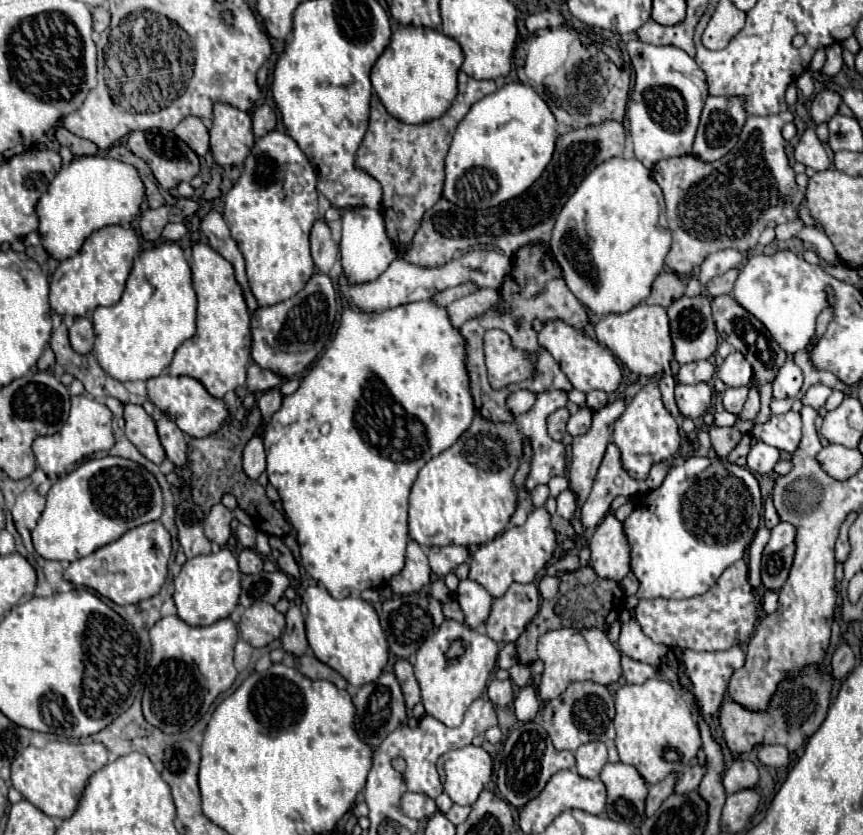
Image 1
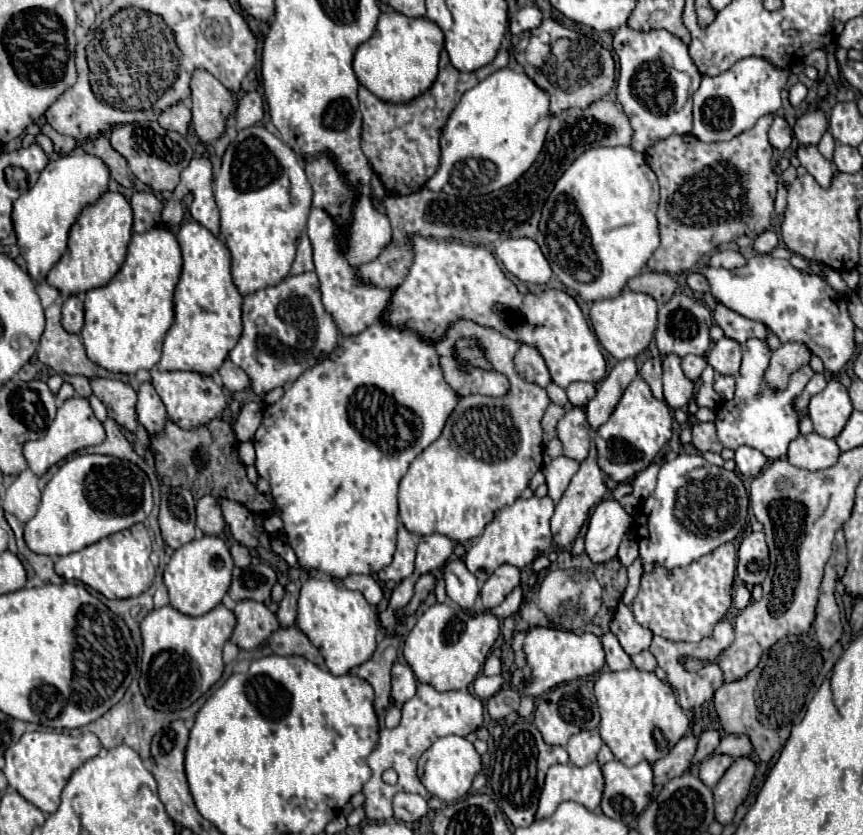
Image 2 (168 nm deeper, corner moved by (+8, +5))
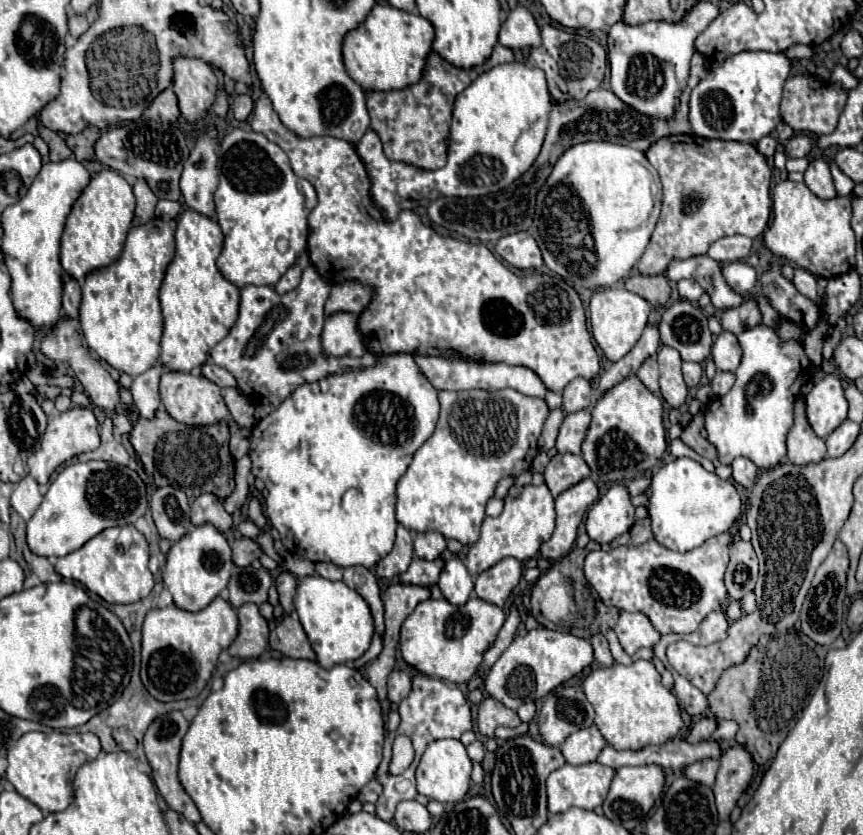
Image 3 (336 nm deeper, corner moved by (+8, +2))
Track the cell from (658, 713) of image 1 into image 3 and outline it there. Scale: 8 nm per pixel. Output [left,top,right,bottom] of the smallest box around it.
[583,659,683,751]

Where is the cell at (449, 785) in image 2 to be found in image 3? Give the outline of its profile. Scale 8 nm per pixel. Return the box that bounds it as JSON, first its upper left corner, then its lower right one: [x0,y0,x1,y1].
[417,739,471,803]

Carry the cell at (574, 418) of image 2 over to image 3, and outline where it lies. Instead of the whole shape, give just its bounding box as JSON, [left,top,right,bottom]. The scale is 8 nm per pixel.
[557,409,591,455]

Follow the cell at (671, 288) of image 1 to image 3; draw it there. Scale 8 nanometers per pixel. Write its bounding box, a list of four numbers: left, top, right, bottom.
[625,273,671,307]

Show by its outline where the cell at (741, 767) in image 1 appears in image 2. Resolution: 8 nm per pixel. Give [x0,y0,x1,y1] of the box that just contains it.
[699,754,733,788]

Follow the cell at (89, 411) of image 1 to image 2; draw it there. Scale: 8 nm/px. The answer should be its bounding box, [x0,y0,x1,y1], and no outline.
[23,398,105,476]

